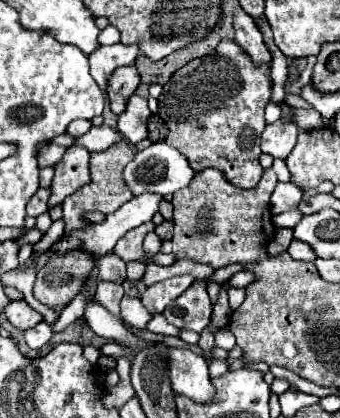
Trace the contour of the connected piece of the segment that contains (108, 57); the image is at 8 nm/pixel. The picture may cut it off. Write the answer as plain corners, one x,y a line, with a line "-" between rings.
111,44
111,46
99,46
91,56
91,76
99,84
103,92
107,92
107,84
111,78
111,72
119,66
129,66
135,64
135,58
139,56
139,48
135,46
125,46
125,44

